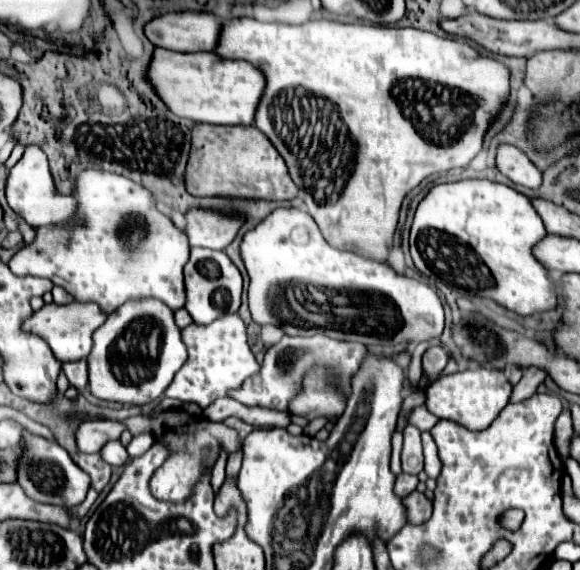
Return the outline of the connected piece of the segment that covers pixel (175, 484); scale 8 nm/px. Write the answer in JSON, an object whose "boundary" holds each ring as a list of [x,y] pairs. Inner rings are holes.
{"boundary":[[[179,409],[177,411],[165,411],[165,413],[159,413],[153,417],[137,415],[137,417],[129,417],[129,419],[121,421],[121,423],[131,431],[131,435],[141,433],[141,431],[149,431],[155,437],[155,441],[171,445],[173,455],[165,461],[163,467],[159,467],[155,471],[155,477],[151,477],[151,493],[163,501],[175,501],[175,503],[185,501],[189,497],[193,485],[195,485],[195,479],[201,477],[205,465],[215,463],[221,447],[227,453],[233,453],[241,447],[235,429],[231,429],[223,423],[207,421],[203,415],[195,417],[195,415],[189,415],[185,411],[179,411]]]}

